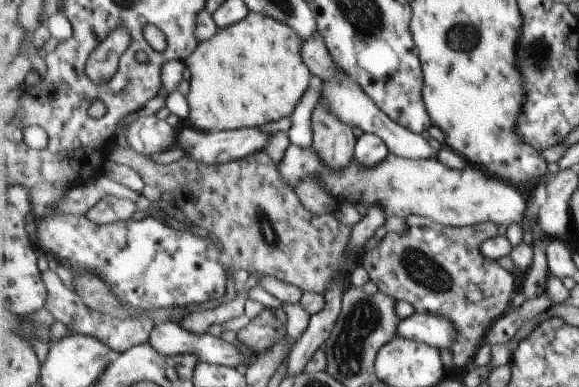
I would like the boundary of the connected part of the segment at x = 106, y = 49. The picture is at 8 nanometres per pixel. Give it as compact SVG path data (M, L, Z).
M124 28L113 31L88 58L86 73L97 84L108 83L118 71L121 57L129 49L131 37Z

